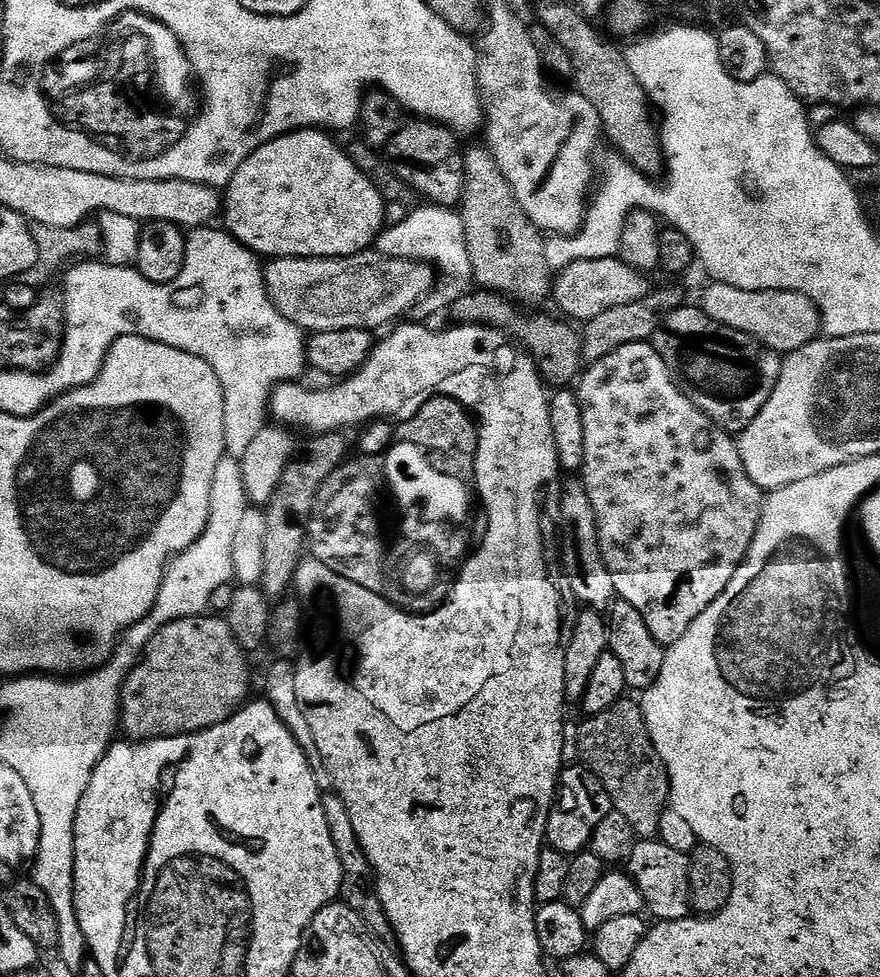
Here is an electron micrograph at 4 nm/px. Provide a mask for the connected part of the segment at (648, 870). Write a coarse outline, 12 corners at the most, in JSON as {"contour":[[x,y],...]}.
{"contour":[[659,838],[632,848],[626,871],[657,921],[687,920],[692,861]]}

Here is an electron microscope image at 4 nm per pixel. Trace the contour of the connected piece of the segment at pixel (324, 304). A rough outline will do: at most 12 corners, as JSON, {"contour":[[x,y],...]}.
{"contour":[[369,250],[265,267],[276,309],[315,334],[395,325],[431,264]]}

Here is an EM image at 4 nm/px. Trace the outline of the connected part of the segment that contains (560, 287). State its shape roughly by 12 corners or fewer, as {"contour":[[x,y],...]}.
{"contour":[[616,256],[559,269],[554,301],[587,322],[645,300],[645,273]]}

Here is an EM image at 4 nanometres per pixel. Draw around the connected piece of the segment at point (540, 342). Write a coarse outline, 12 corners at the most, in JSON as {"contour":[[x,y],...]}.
{"contour":[[472,290],[455,323],[498,329],[540,361],[549,387],[584,364],[581,333],[563,319]]}

